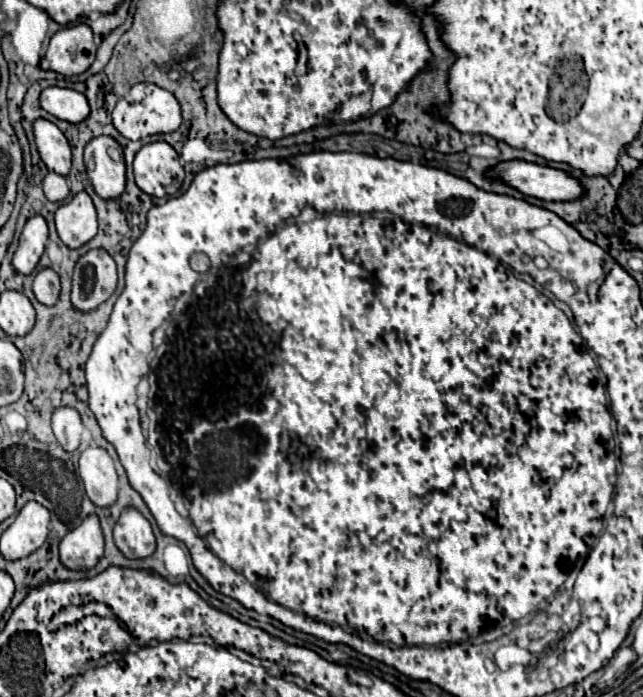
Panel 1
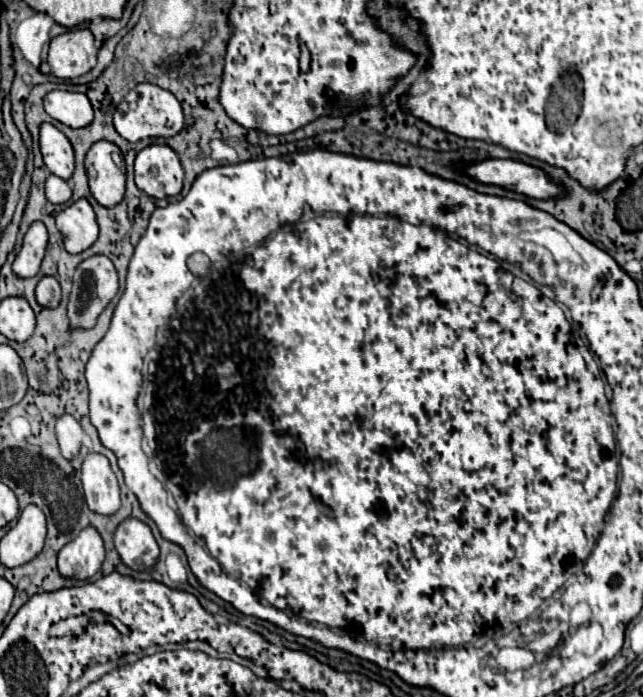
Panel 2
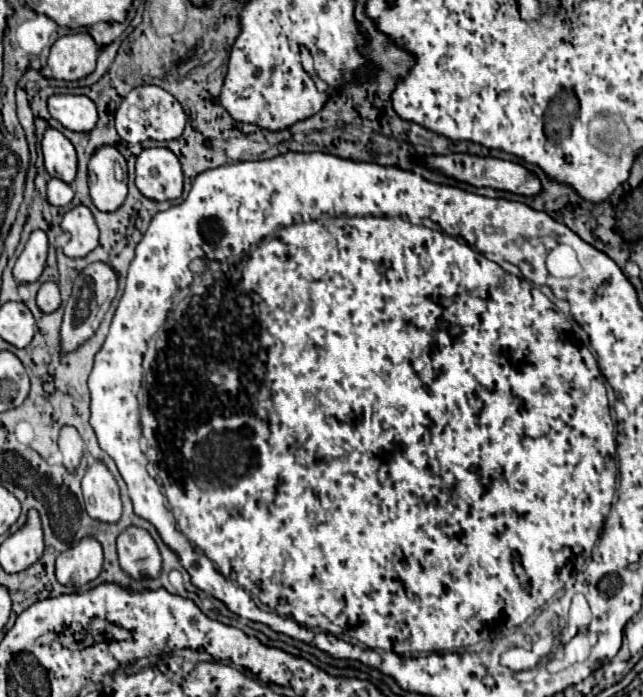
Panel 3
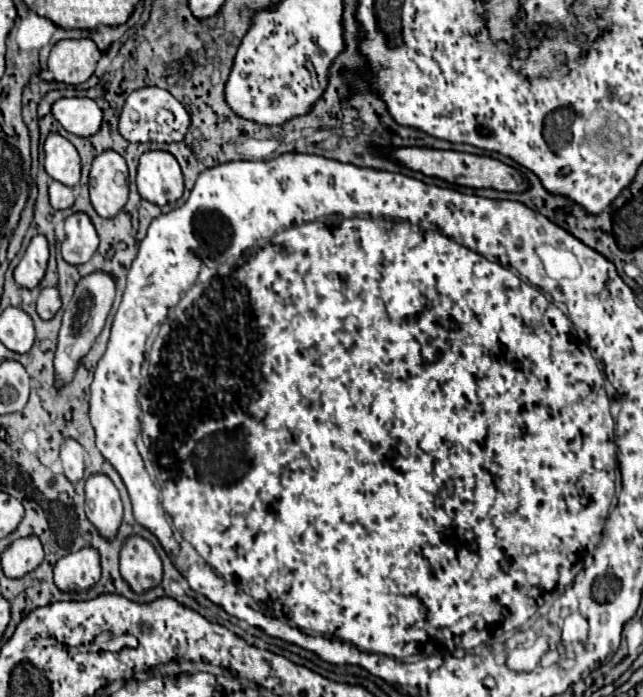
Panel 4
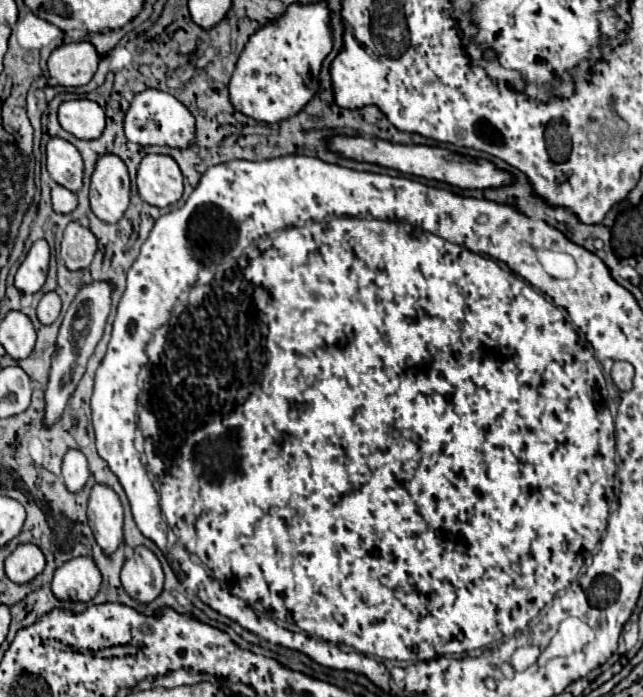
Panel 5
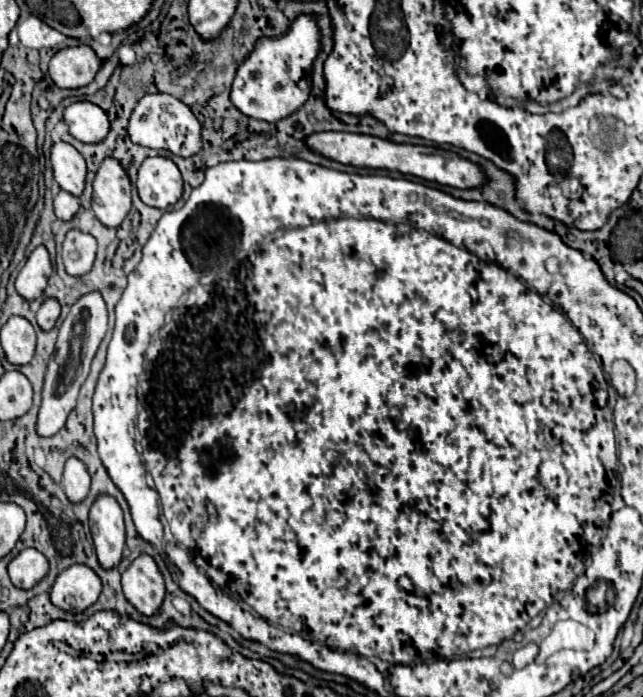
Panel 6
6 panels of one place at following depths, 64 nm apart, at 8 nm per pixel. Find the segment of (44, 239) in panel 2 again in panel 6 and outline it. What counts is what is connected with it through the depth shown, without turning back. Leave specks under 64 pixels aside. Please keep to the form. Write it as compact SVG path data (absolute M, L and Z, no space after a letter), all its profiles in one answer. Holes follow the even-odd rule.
M38 246L28 256L24 268L16 278L16 292L28 302L38 300L48 284L50 274L52 274L52 264L50 264L48 250L44 246Z

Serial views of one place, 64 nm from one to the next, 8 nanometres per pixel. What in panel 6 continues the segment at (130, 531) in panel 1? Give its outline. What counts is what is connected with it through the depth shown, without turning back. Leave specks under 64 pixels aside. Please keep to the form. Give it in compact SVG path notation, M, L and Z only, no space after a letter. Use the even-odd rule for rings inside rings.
M142 554L130 568L122 574L122 588L126 600L144 616L154 616L160 612L164 600L164 578L156 562Z

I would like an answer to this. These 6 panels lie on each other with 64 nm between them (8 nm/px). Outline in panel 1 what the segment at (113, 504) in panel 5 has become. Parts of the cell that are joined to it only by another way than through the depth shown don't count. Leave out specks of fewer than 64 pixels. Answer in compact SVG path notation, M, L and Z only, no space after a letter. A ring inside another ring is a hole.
M86 448L80 454L80 478L94 506L110 508L118 498L118 476L112 458L102 448Z

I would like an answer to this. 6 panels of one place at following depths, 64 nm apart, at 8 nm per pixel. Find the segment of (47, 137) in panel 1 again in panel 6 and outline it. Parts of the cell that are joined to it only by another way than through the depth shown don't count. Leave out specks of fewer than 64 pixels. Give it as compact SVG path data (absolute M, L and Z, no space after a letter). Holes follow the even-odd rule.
M62 140L54 142L52 168L54 168L54 180L60 184L62 190L70 192L72 196L82 194L86 178L86 162L72 144L66 144Z

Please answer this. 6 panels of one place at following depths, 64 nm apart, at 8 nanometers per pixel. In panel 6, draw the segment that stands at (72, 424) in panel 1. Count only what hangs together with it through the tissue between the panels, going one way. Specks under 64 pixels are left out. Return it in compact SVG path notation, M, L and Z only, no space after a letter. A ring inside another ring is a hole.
M70 458L66 462L62 486L72 504L80 504L82 500L86 500L86 496L90 492L90 474L80 460Z

